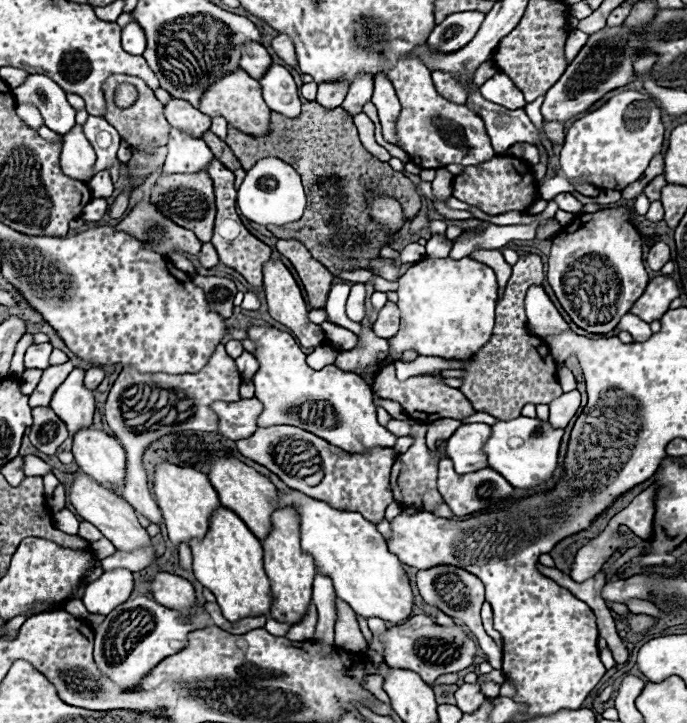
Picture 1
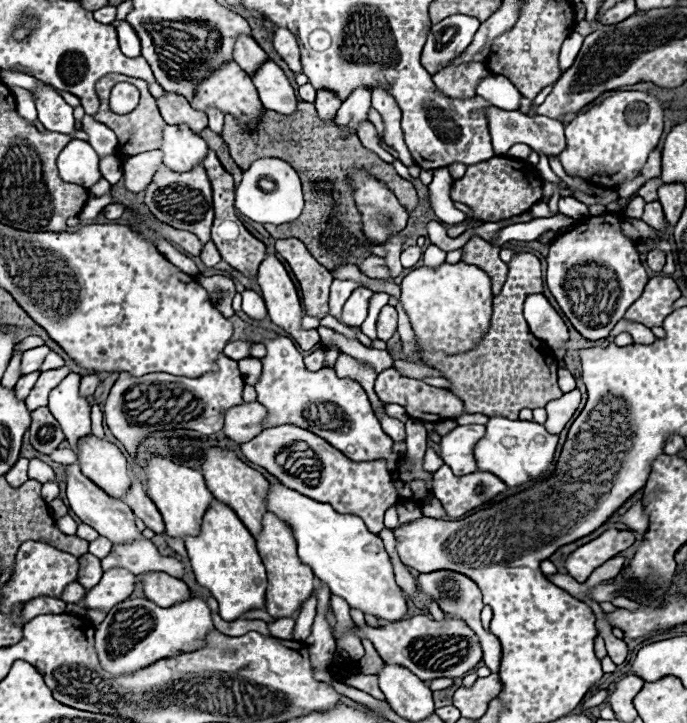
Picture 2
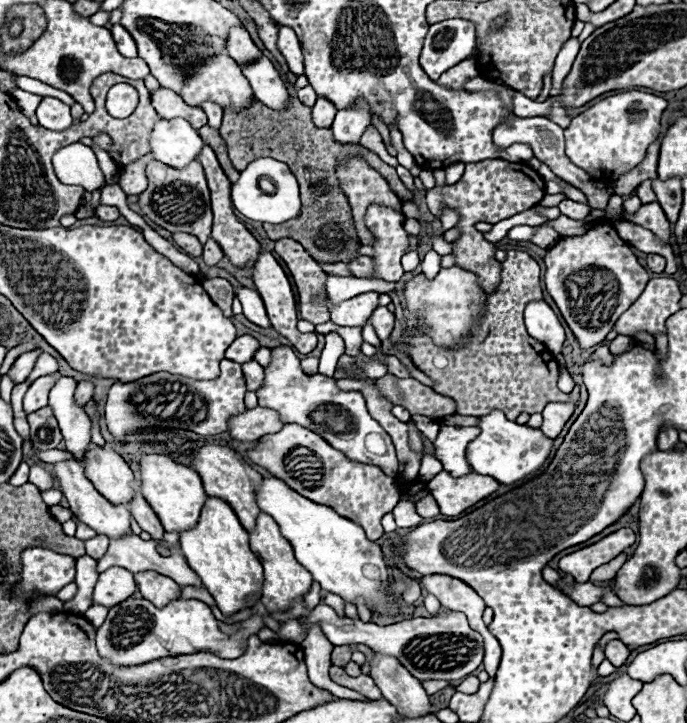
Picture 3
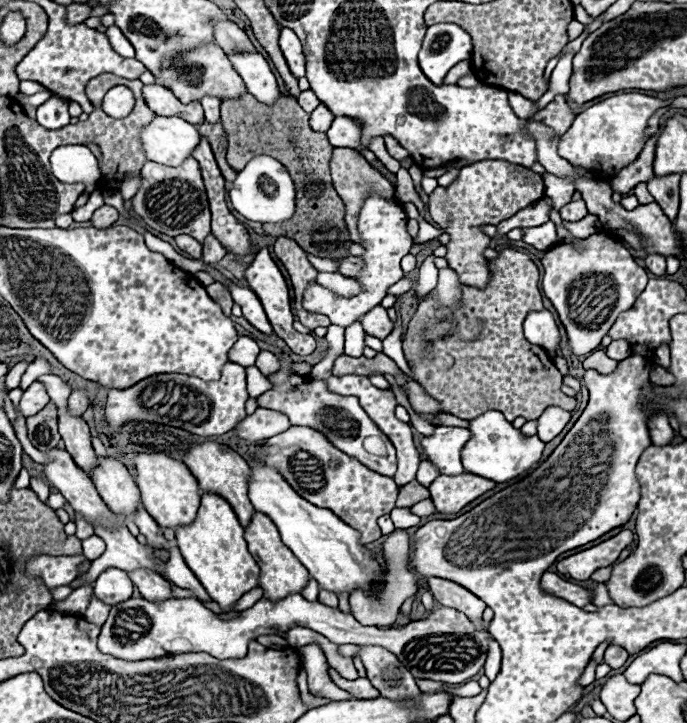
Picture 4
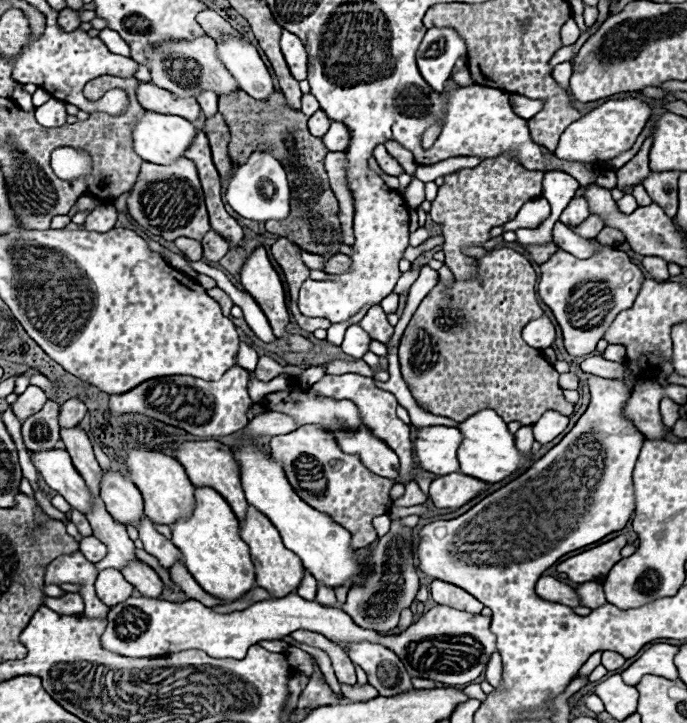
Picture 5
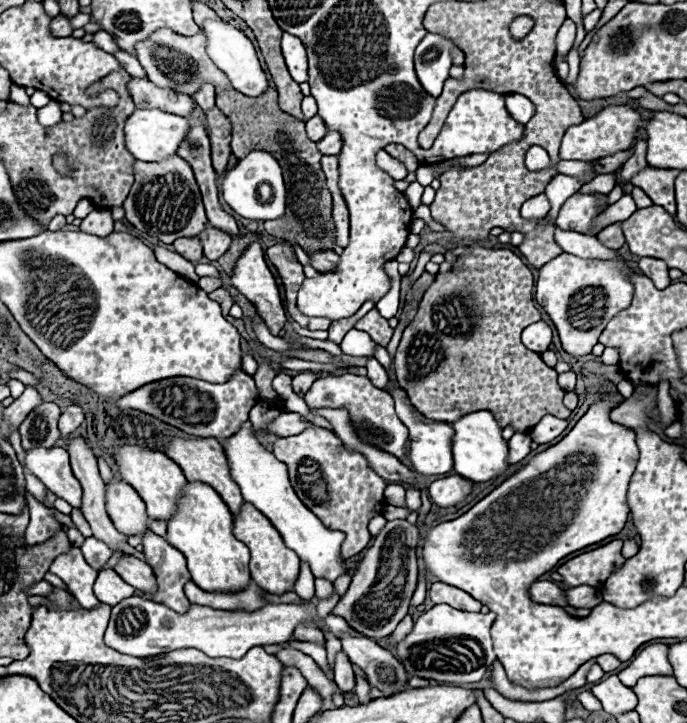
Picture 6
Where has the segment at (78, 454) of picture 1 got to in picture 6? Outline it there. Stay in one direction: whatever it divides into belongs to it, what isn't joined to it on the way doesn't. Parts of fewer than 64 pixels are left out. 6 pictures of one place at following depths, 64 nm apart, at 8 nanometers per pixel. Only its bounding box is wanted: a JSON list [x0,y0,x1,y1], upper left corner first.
[106,480,148,536]

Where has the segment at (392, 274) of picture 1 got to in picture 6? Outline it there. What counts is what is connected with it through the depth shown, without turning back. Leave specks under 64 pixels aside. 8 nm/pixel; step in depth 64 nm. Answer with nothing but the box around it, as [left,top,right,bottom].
[306,250,338,272]

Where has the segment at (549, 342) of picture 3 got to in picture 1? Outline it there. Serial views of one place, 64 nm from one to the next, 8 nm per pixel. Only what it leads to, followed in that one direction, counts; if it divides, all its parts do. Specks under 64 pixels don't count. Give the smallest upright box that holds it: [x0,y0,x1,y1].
[526,286,568,338]

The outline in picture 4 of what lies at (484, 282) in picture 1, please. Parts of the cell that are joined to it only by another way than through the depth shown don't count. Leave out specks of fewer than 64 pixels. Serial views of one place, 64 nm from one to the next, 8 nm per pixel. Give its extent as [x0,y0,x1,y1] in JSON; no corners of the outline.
[428,268,460,306]

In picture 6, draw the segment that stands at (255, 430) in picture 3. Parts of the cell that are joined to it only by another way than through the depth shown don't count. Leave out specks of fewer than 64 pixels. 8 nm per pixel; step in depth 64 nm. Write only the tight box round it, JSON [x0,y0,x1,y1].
[270,412,312,436]

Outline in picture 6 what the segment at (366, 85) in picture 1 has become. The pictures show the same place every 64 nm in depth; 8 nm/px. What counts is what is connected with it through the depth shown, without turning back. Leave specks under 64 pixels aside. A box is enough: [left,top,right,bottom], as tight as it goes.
[318,132,342,156]

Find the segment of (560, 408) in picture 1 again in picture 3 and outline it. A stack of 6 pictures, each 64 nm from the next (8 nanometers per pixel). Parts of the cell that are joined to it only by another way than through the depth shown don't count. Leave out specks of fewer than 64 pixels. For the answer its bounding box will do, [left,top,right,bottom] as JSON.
[540,384,580,438]

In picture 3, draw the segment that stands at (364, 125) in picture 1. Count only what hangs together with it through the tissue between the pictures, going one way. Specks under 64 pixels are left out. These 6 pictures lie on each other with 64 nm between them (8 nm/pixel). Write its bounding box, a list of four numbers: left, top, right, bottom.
[360,126,398,168]

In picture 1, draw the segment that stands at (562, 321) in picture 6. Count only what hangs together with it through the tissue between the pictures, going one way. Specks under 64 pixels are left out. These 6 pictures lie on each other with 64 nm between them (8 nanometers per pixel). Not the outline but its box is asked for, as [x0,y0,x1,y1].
[548,208,648,334]

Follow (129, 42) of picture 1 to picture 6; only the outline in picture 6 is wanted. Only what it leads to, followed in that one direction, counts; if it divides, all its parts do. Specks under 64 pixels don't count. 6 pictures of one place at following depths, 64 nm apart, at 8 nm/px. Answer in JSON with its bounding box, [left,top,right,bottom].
[92,30,118,52]

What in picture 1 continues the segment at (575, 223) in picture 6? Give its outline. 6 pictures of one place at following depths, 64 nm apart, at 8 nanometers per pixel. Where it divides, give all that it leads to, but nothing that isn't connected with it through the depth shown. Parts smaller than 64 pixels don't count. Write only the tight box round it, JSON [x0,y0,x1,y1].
[554,194,584,214]

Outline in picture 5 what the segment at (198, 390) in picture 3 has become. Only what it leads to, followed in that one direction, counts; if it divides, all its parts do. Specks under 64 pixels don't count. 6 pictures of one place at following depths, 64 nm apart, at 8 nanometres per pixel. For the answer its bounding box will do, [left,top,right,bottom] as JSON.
[110,366,254,438]

